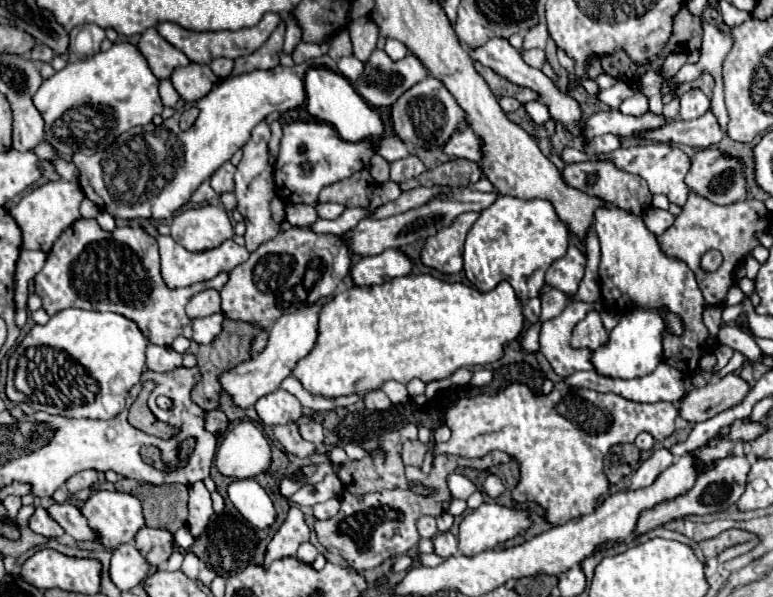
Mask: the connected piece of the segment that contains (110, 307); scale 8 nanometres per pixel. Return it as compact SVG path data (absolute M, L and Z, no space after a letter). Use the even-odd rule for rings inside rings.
M78 219L78 221L72 223L72 227L62 231L62 235L58 237L58 241L54 243L54 247L48 253L44 269L34 277L34 285L36 285L36 295L42 299L44 311L50 317L56 315L62 309L68 309L68 307L120 313L120 315L126 315L128 319L134 319L138 323L140 331L146 335L146 339L150 343L168 347L168 345L172 345L172 341L178 335L184 335L188 339L192 337L190 319L184 313L184 307L190 301L190 297L196 295L202 289L210 289L210 287L212 289L222 289L226 279L228 279L228 273L222 271L214 279L200 281L200 283L194 283L194 285L182 287L182 289L170 289L164 283L162 275L160 275L158 243L140 225L134 225L134 227L132 225L124 225L124 227L116 227L114 231L104 231L96 223L96 219Z

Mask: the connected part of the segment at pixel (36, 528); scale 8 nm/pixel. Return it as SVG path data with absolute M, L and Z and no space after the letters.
M40 505L40 507L36 507L36 513L30 517L30 529L34 531L34 533L40 533L40 535L44 535L44 537L62 537L64 535L64 531L62 531L62 527L50 517L50 513Z

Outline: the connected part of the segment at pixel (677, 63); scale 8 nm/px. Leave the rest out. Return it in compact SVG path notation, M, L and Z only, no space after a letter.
M670 53L662 63L662 69L660 69L662 77L672 77L684 63L686 63L686 55L684 53Z

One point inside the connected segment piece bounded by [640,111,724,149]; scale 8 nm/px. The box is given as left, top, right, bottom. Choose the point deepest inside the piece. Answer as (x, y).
(702, 132)

